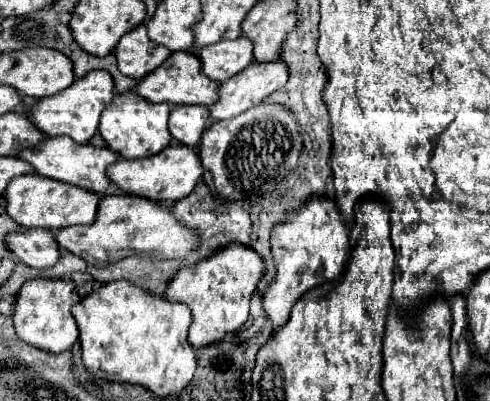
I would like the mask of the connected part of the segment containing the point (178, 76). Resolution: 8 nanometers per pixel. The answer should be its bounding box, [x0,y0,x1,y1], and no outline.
[136,52,218,106]

